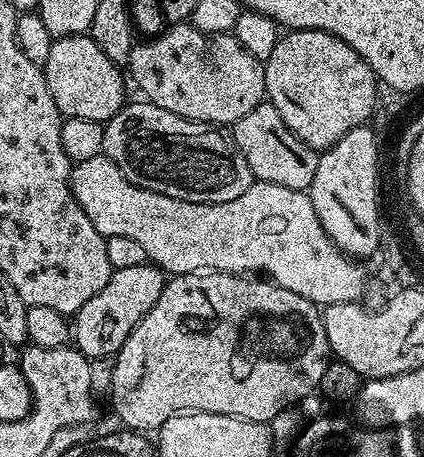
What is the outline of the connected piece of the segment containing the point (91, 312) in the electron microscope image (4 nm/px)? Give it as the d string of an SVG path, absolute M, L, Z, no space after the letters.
M144 264L131 268L112 270L105 288L97 292L91 300L73 315L73 345L88 360L111 358L118 354L125 344L129 332L146 316L149 308L157 304L165 285L165 274L154 264Z

